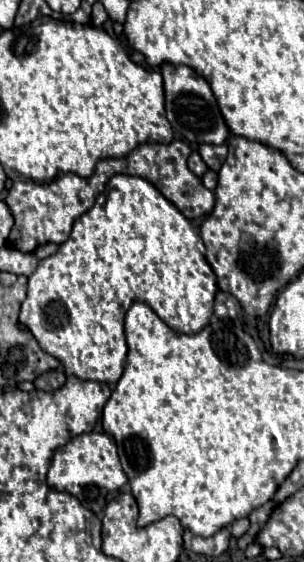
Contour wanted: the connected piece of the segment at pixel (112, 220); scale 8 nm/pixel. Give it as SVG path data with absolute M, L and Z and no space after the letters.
M116 174L116 176L110 178L104 192L96 198L94 206L74 222L70 238L64 244L60 244L60 248L58 248L58 252L54 256L48 256L48 258L40 260L36 272L28 278L28 296L22 302L22 308L20 308L20 322L28 326L28 330L34 334L34 338L38 340L38 344L40 344L40 348L44 352L48 352L50 356L54 356L54 358L58 358L62 362L66 376L76 376L80 380L116 384L120 380L120 376L124 372L124 364L126 364L128 346L124 333L124 314L126 314L126 310L130 308L132 302L148 304L172 330L182 332L182 334L194 334L194 332L202 330L208 324L208 320L212 316L212 308L214 308L214 294L219 288L218 284L216 284L216 274L214 274L212 266L206 262L205 251L206 248L199 232L191 221L186 220L182 216L182 212L170 200L164 198L164 194L160 194L160 190L152 182L148 182L148 180L144 180L140 176Z

